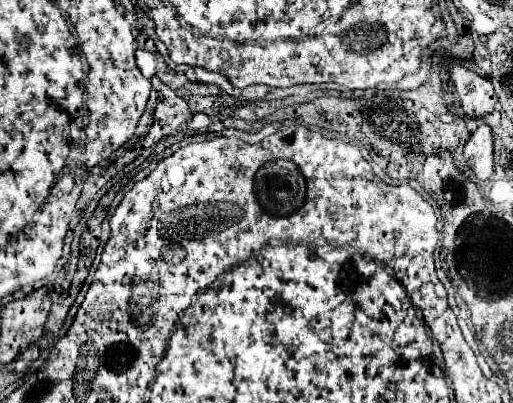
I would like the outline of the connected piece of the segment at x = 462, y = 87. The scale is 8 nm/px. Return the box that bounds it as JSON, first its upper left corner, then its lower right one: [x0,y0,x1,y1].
[443,59,497,117]

